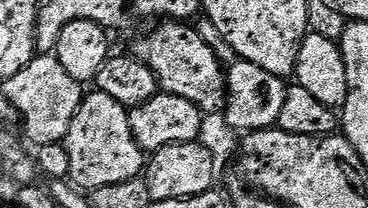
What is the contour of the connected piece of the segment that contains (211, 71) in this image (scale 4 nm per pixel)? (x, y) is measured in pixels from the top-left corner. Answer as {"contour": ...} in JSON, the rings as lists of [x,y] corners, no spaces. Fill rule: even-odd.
{"contour":[[[168,20],[160,21],[158,24],[160,25],[147,38],[141,38],[134,42],[131,54],[153,70],[159,79],[160,91],[193,102],[205,114],[210,114],[218,109],[220,111],[226,105],[226,73],[214,50],[201,38],[194,25],[184,21]]]}

